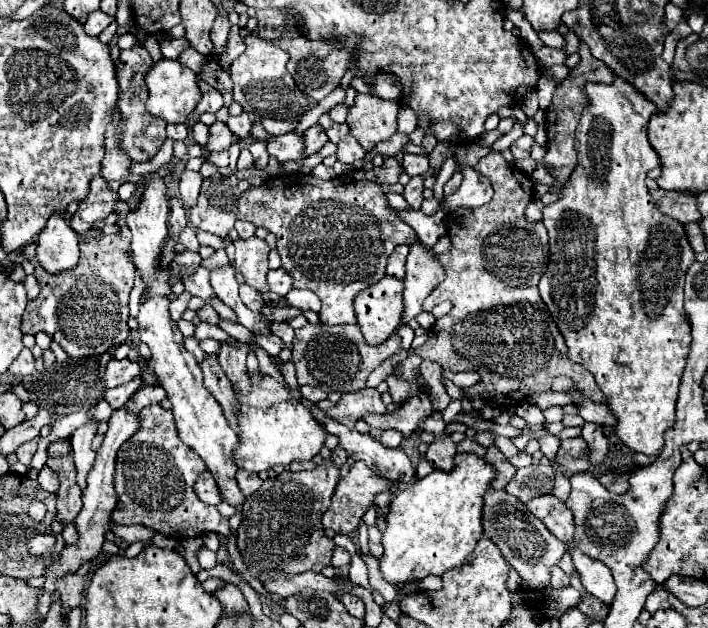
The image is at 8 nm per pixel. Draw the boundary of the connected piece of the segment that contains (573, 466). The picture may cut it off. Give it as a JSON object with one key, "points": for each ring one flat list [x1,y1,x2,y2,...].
{"points":[[564,439,556,453,556,463,568,473,582,473,592,469,592,463,588,461,588,445,584,439]]}

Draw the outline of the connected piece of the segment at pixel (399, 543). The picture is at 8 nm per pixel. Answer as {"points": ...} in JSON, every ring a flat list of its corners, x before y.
{"points":[[456,453,456,465,452,471,434,469,430,475,416,479,404,491,396,493,386,519,388,527,382,533,384,555,378,561,384,579,396,585,406,581,420,581,426,575,442,575,448,569,460,567,482,537,484,493,490,489,492,477,496,477,496,469,492,469,492,465,488,465,480,455]]}

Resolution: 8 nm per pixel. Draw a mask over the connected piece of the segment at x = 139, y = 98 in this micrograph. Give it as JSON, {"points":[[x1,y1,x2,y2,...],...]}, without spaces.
{"points":[[138,43,134,49,122,51,120,53,120,65,116,65,116,77,118,77,118,109,124,117,124,125,120,125,120,149,124,149,124,153,130,157,130,161,134,163,144,163,150,161,162,147,162,143,166,141,166,121,160,117,152,117,146,111,146,97,148,97,148,89,144,83,144,75,148,73,148,69,154,65,152,57,148,55,148,51]]}

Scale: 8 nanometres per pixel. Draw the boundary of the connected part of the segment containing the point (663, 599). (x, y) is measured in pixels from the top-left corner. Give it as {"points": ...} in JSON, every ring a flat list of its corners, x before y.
{"points":[[652,593,644,605,644,609,664,609,664,607,668,607,666,593]]}

